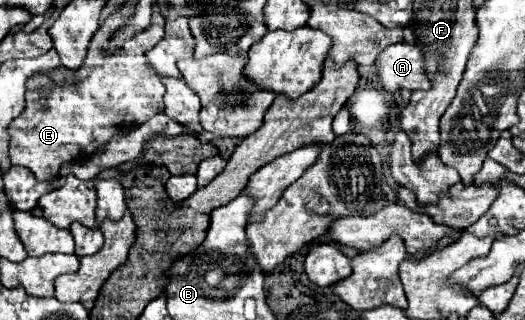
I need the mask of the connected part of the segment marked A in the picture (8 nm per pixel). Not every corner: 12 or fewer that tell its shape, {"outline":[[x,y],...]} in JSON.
{"outline":[[397,42],[377,58],[387,92],[431,88],[415,44]]}

